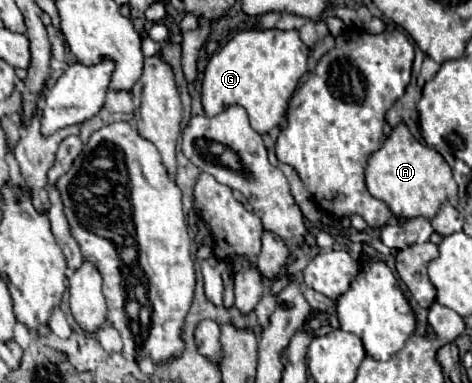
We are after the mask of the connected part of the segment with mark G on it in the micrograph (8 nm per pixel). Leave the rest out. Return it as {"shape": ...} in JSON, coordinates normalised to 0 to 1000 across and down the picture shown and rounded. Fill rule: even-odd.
{"shape":[[[532,73],[502,84],[439,162],[426,240],[439,303],[464,298],[485,272],[506,272],[523,287],[536,339],[549,350],[570,345],[578,329],[595,324],[608,266],[638,198],[650,188],[650,146],[655,125],[633,99],[633,78]]]}

